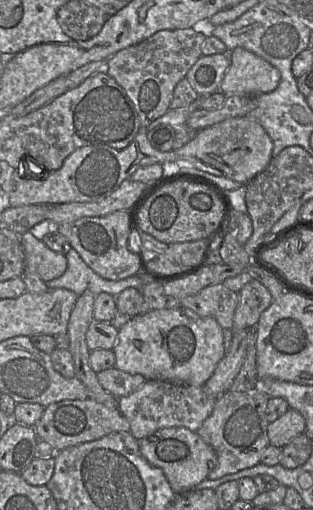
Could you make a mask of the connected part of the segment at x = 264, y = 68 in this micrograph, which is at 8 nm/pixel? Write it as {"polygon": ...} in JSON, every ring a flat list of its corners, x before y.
{"polygon":[[237,47,230,53,230,65,220,91,232,95,261,95,274,91,281,80,279,70,262,57]]}

